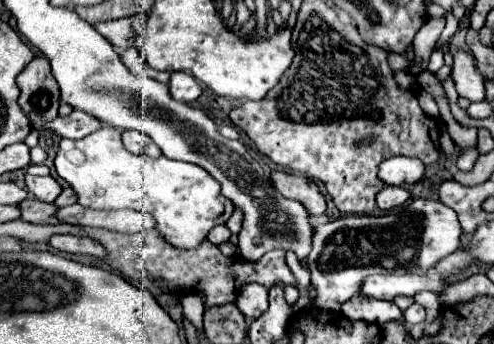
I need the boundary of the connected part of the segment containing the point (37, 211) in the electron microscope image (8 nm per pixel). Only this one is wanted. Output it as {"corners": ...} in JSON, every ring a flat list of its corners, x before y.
{"corners":[[29,197,19,207,21,207,21,219,23,221,29,221,29,223,49,223,49,225,61,223,57,219,57,207,53,203,43,203,43,201,35,199,35,197]]}

